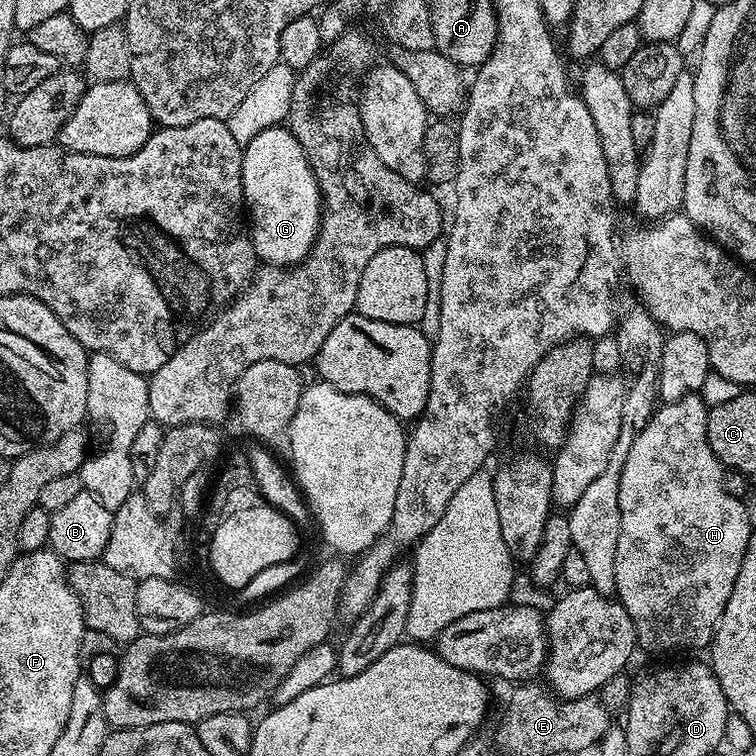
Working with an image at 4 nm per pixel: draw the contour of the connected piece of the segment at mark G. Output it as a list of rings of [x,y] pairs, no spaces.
[[[277,126],[262,130],[248,144],[243,145],[242,190],[246,205],[246,216],[250,221],[250,235],[257,257],[264,264],[277,266],[295,266],[308,257],[320,232],[318,221],[318,193],[320,187],[309,169],[308,159],[301,153],[300,145],[295,143],[287,127]]]

